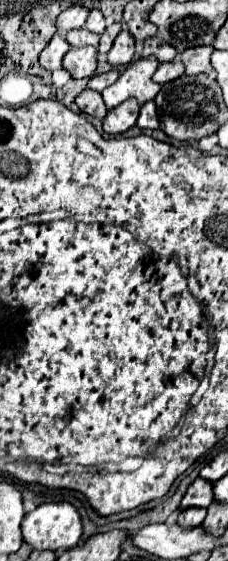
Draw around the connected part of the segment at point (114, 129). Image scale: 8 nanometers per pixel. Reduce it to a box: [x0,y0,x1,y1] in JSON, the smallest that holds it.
[102,99,140,135]

